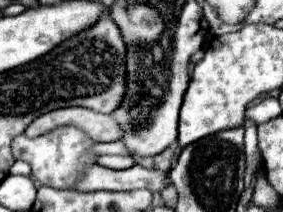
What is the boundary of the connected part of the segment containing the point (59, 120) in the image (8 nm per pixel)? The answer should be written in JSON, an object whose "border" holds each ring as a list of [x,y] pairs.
{"border":[[[82,106],[58,108],[58,110],[38,116],[26,128],[26,136],[36,138],[40,134],[46,134],[46,132],[58,128],[58,126],[68,126],[68,124],[82,128],[90,138],[94,138],[98,142],[112,142],[112,140],[122,138],[122,128],[118,122],[114,122],[114,118],[110,114],[100,114],[90,108],[82,108]]]}

